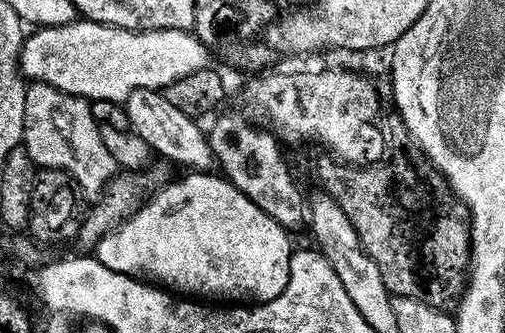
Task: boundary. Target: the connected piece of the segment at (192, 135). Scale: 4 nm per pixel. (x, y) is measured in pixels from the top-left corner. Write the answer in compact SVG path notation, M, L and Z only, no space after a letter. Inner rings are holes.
M137 89L127 97L124 106L131 129L149 144L160 159L176 167L188 166L186 169L191 172L207 172L212 169L211 146L207 143L204 127L199 127L200 123L196 119L185 116L185 112L173 108L166 93L153 89Z

